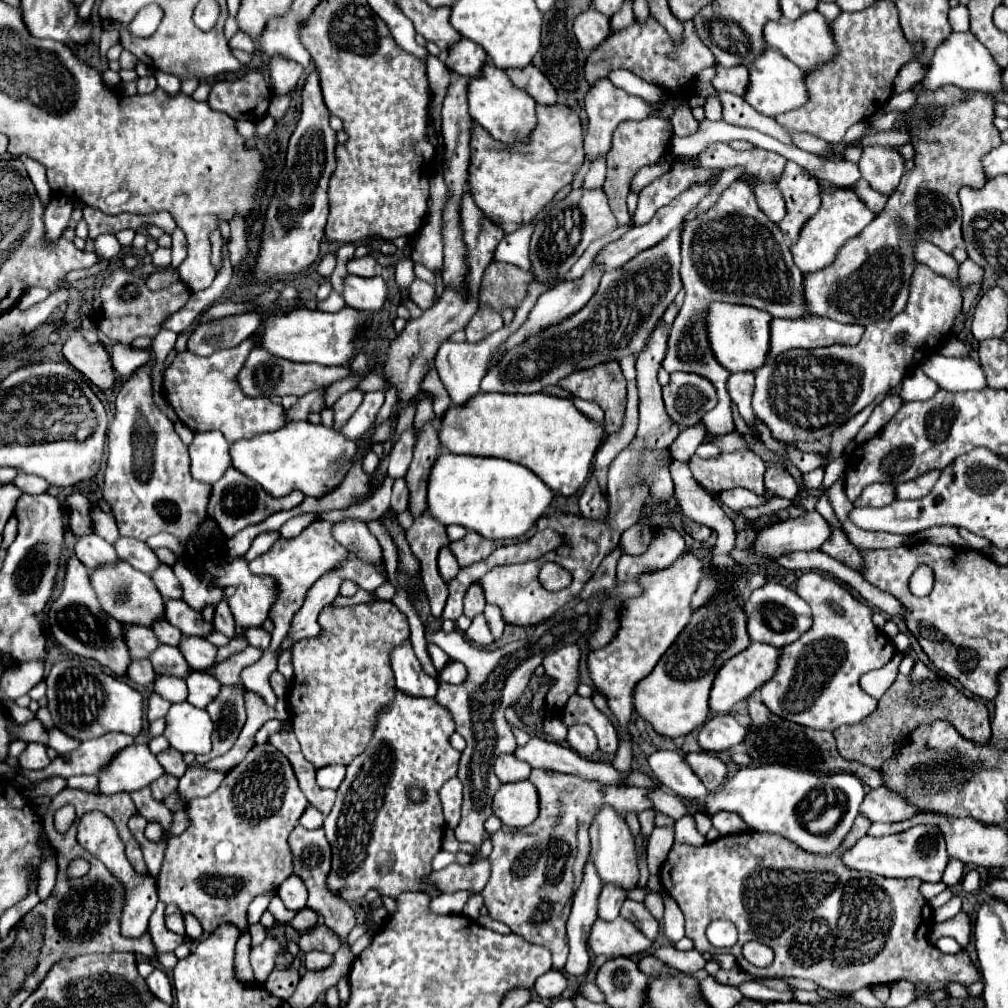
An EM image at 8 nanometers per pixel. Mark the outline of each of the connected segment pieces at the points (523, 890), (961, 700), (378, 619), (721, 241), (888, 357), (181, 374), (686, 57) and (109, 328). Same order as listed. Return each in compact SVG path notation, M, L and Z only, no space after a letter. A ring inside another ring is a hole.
M533 769L529 781L539 793L539 817L523 829L503 825L491 835L491 877L481 895L493 919L505 923L513 933L523 935L527 941L549 947L553 969L561 971L569 951L565 929L571 911L569 901L573 901L575 889L579 887L579 881L583 881L583 869L589 859L591 817L595 817L599 805L619 809L625 819L629 813L651 807L651 803L645 797L647 789L603 785L545 769Z
M915 661L913 671L909 675L901 675L901 673L897 675L895 683L885 691L885 695L879 699L877 709L871 715L867 715L863 721L855 725L843 725L835 729L833 735L837 739L837 751L843 759L859 761L873 769L881 769L881 765L899 747L901 737L905 737L921 723L935 721L935 719L945 719L953 723L953 727L963 737L979 743L991 737L991 721L989 721L987 707L981 701L967 697L945 679L941 681L941 677L931 669L927 669L921 661Z
M377 601L373 605L325 605L318 622L323 633L319 637L299 641L298 648L292 648L293 681L287 695L291 709L289 715L293 715L293 733L301 743L301 751L315 767L331 763L349 765L369 745L379 711L385 709L391 699L395 701L391 649L409 639L409 621L407 615L403 615L391 601Z
M755 177L749 179L737 179L733 181L719 197L719 201L707 209L707 213L701 213L699 217L695 217L695 221L687 221L687 225L683 225L683 245L681 245L681 281L683 287L687 291L685 301L681 305L679 315L673 321L671 333L669 333L669 349L667 349L667 357L663 359L663 369L667 373L673 371L691 371L691 373L699 373L701 377L707 377L719 393L719 403L715 409L711 409L705 417L703 423L707 425L707 433L711 435L723 435L735 430L732 418L731 399L729 393L725 389L729 371L723 369L707 343L707 331L705 331L705 309L711 301L729 301L729 303L741 303L741 305L751 305L757 309L767 311L771 317L783 317L783 319L791 319L791 317L805 317L811 315L807 301L803 297L803 273L801 269L795 265L787 239L783 237L783 233L779 231L779 227L759 209L757 201L755 201Z
M915 273L911 279L911 295L903 313L881 325L867 325L865 335L859 345L831 345L821 349L791 349L781 353L773 361L767 361L755 371L755 393L753 409L755 415L771 429L775 439L789 441L817 441L831 435L853 415L863 411L881 393L897 387L913 363L919 363L927 353L931 353L949 333L955 323L957 313L961 313L961 293L947 279L935 273Z
M245 339L233 349L221 349L211 357L197 357L189 351L177 353L173 363L165 371L165 397L175 409L177 417L191 431L221 431L229 443L239 439L251 439L259 433L269 433L285 427L289 421L283 417L285 409L271 403L267 397L245 397L235 381L249 351L255 347L253 339Z
M649 17L649 21L645 25L635 23L623 31L615 33L613 37L609 37L609 41L601 43L589 55L587 65L585 65L587 81L593 83L601 77L607 77L607 73L611 69L629 69L629 71L637 73L639 77L643 77L645 81L665 87L665 91L671 91L671 93L685 91L691 85L691 79L695 77L697 71L715 65L715 55L695 35L691 21L685 21L683 25L685 25L685 39L683 39L681 47L673 47L673 41L669 39L665 29L653 17Z
M119 269L111 273L101 287L101 317L97 321L97 327L111 339L111 341L123 341L123 345L131 343L135 337L155 337L161 329L161 323L175 311L179 311L191 291L183 283L175 283L163 291L149 291L145 287L145 279L141 275L133 275L125 269Z

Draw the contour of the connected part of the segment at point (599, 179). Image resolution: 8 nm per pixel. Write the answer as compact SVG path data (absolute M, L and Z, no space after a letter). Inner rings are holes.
M597 157L595 163L591 165L589 173L585 175L583 187L585 189L595 189L595 187L601 187L603 181L605 181L605 157Z

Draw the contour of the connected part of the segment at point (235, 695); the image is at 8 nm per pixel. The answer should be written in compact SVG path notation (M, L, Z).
M221 685L219 697L207 705L207 713L215 723L213 731L213 751L209 755L199 755L199 763L207 763L215 757L225 755L237 741L247 713L245 713L245 685Z

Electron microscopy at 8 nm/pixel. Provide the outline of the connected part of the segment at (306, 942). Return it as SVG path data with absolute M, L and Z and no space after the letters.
M317 925L309 929L309 933L303 933L299 939L299 957L303 957L309 951L325 951L325 953L337 953L339 949L339 937L325 925Z

